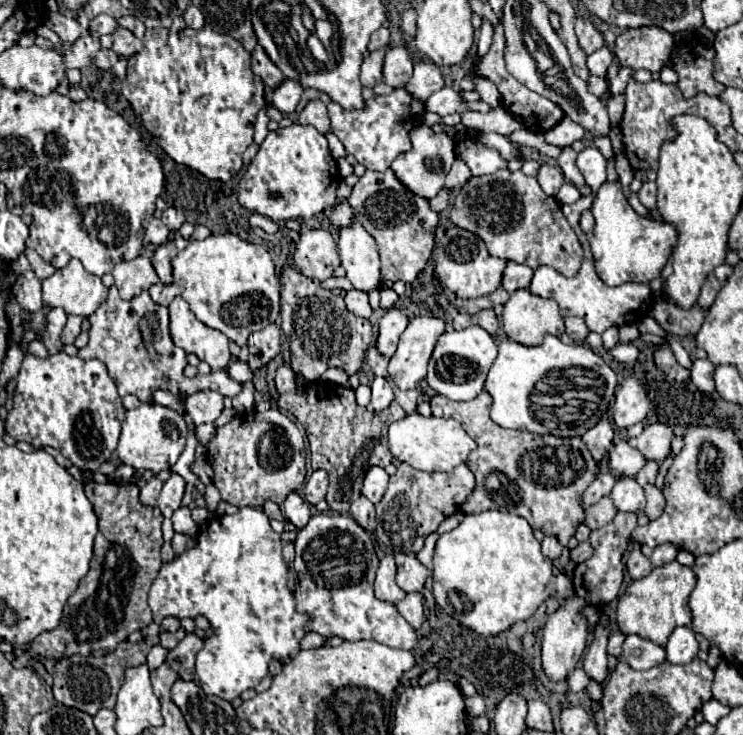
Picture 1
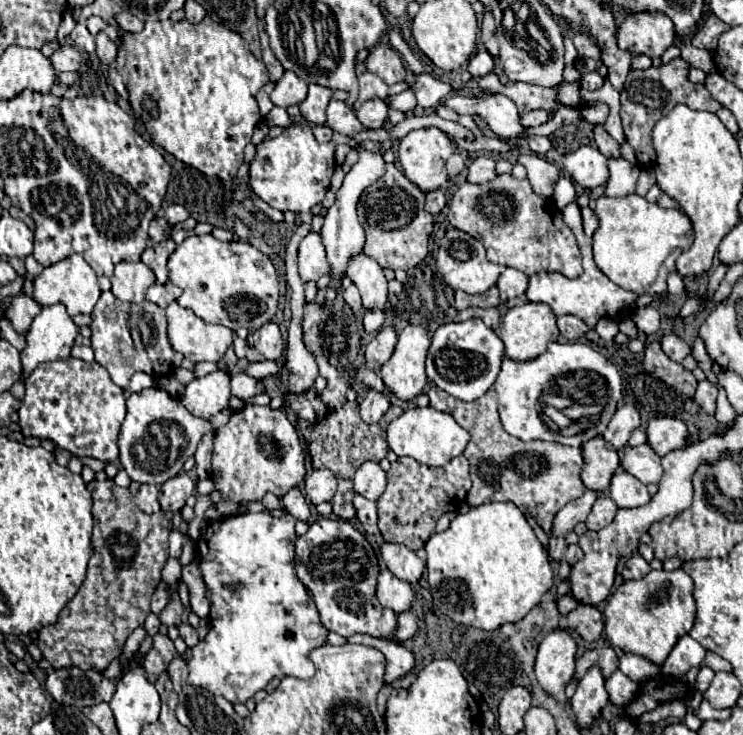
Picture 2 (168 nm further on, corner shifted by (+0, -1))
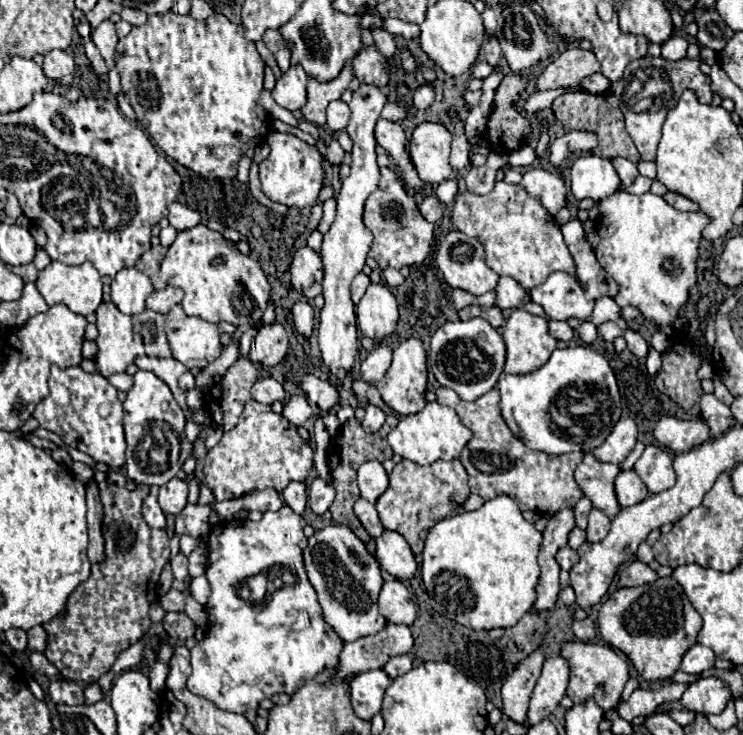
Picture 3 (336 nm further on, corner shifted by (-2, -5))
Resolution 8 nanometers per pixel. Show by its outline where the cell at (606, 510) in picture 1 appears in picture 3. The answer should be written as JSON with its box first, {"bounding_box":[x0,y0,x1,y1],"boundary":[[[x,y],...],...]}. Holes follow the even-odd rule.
{"bounding_box":[586,509,610,541],"boundary":[[[592,509],[590,515],[588,515],[588,527],[586,527],[586,537],[588,541],[602,541],[610,531],[610,519],[598,511],[598,509]]]}

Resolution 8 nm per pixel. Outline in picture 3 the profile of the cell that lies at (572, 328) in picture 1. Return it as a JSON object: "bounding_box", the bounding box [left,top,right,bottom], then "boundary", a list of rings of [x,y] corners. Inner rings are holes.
{"bounding_box":[548,321,574,341],"boundary":[[[548,321],[548,331],[554,339],[562,339],[562,341],[570,341],[574,337],[574,329],[566,323],[566,321]]]}

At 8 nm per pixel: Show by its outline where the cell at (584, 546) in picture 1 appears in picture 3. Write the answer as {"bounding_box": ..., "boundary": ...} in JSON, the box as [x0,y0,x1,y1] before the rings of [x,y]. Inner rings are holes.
{"bounding_box":[556,547,578,571],"boundary":[[[562,547],[562,549],[556,553],[556,561],[558,561],[560,569],[568,571],[574,563],[578,563],[578,553],[576,553],[574,549],[570,549],[570,547]]]}

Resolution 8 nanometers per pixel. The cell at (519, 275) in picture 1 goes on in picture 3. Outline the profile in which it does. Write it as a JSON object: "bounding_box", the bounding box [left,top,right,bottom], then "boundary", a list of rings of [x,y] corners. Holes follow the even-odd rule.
{"bounding_box":[496,277,526,309],"boundary":[[[500,277],[496,285],[496,307],[500,309],[516,309],[526,299],[526,291],[512,279]]]}

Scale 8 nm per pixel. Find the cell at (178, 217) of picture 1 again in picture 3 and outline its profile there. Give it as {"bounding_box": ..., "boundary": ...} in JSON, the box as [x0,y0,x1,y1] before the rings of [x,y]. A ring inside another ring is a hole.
{"bounding_box":[168,201,200,231],"boundary":[[[174,201],[170,207],[168,207],[168,221],[170,221],[170,225],[174,227],[174,229],[178,229],[178,231],[184,231],[184,229],[190,229],[190,227],[194,227],[196,223],[200,223],[200,213],[198,211],[194,211],[194,209],[190,209],[190,207],[186,207],[186,205],[182,205],[182,203],[178,203],[178,201]]]}

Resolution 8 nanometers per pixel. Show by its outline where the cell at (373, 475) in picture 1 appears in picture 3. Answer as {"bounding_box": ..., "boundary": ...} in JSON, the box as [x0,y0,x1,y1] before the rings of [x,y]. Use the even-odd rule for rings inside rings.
{"bounding_box":[358,461,388,503],"boundary":[[[366,461],[364,465],[360,465],[358,487],[364,499],[376,503],[376,499],[388,489],[388,473],[384,465],[380,461]]]}

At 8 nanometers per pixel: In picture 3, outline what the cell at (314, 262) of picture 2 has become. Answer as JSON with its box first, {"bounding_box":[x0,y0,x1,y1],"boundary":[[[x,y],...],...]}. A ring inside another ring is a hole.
{"bounding_box":[290,247,324,291],"boundary":[[[310,247],[298,249],[294,253],[290,273],[292,273],[292,287],[298,291],[310,287],[312,283],[320,283],[320,279],[324,275],[320,255],[316,251],[312,251]]]}

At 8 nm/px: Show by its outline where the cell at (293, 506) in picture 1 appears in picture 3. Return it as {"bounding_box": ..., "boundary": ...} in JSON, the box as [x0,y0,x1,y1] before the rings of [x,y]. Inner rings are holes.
{"bounding_box":[282,481,306,513],"boundary":[[[290,481],[288,487],[282,491],[282,497],[284,497],[286,505],[292,511],[304,513],[304,507],[306,507],[306,485],[302,481]]]}

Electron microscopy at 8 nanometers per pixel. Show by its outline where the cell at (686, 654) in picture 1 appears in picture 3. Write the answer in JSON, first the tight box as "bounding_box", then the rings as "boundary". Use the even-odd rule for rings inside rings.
{"bounding_box":[680,645,716,673],"boundary":[[[694,645],[688,649],[688,653],[682,657],[682,665],[680,665],[680,671],[684,673],[702,673],[706,669],[712,669],[714,667],[714,661],[716,661],[716,655],[710,647],[704,647],[704,645]]]}

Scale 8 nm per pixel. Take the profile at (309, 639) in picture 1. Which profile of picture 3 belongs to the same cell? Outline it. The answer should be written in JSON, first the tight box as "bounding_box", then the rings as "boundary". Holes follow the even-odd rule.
{"bounding_box":[332,625,412,683],"boundary":[[[386,625],[382,631],[370,637],[362,637],[352,643],[344,643],[340,653],[340,667],[332,675],[332,683],[344,681],[350,673],[384,667],[392,657],[404,655],[412,649],[410,629],[404,625]]]}

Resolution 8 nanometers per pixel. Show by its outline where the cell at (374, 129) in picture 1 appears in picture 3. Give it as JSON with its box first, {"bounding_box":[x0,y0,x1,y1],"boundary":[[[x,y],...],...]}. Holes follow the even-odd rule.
{"bounding_box":[326,99,350,131],"boundary":[[[336,99],[336,101],[330,101],[330,105],[326,109],[326,115],[328,115],[328,127],[332,131],[342,131],[348,125],[350,109],[342,99]]]}

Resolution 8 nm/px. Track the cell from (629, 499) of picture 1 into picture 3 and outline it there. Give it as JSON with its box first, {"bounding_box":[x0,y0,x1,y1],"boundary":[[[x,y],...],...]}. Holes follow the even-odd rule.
{"bounding_box":[616,471,648,507],"boundary":[[[622,471],[616,477],[616,495],[620,507],[630,507],[648,497],[648,489],[636,471]]]}

